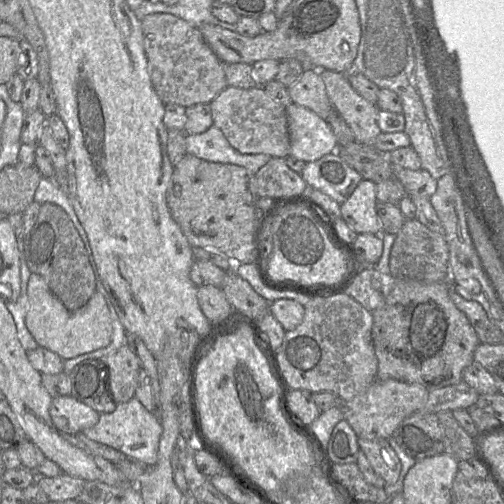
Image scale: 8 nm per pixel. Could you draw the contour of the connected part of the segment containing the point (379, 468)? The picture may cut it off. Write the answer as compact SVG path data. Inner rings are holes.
M358 438L358 445L373 470L383 478L385 483L395 484L401 471L401 463L388 439Z

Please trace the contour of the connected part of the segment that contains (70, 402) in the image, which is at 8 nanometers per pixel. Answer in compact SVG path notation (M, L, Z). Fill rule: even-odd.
M58 396L52 398L50 416L59 431L75 435L94 426L100 413L72 396Z

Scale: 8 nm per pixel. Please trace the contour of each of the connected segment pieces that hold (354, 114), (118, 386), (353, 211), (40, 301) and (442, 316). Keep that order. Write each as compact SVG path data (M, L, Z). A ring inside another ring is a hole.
M318 70L325 84L328 98L354 133L355 141L373 145L381 133L378 126L379 108L357 93L350 84L348 74L331 70Z
M128 344L100 358L109 372L109 391L116 404L135 397L141 363Z
M362 179L348 199L340 204L341 217L357 234L384 233L376 211L376 184Z
M32 273L27 287L26 326L40 347L49 349L63 360L104 348L113 338L110 311L104 296L96 291L88 303L77 311L69 311L51 292L45 279Z
M395 279L383 306L371 313L372 341L378 360L377 380L419 383L427 389L438 389L463 381L463 373L473 363L474 351L480 341L466 315L451 300L447 283Z

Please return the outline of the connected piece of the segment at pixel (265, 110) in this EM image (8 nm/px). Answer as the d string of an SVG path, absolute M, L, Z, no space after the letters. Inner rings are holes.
M227 86L210 103L213 125L219 128L230 145L241 154L267 154L286 158L290 138L286 106L270 97L262 86L249 89Z

